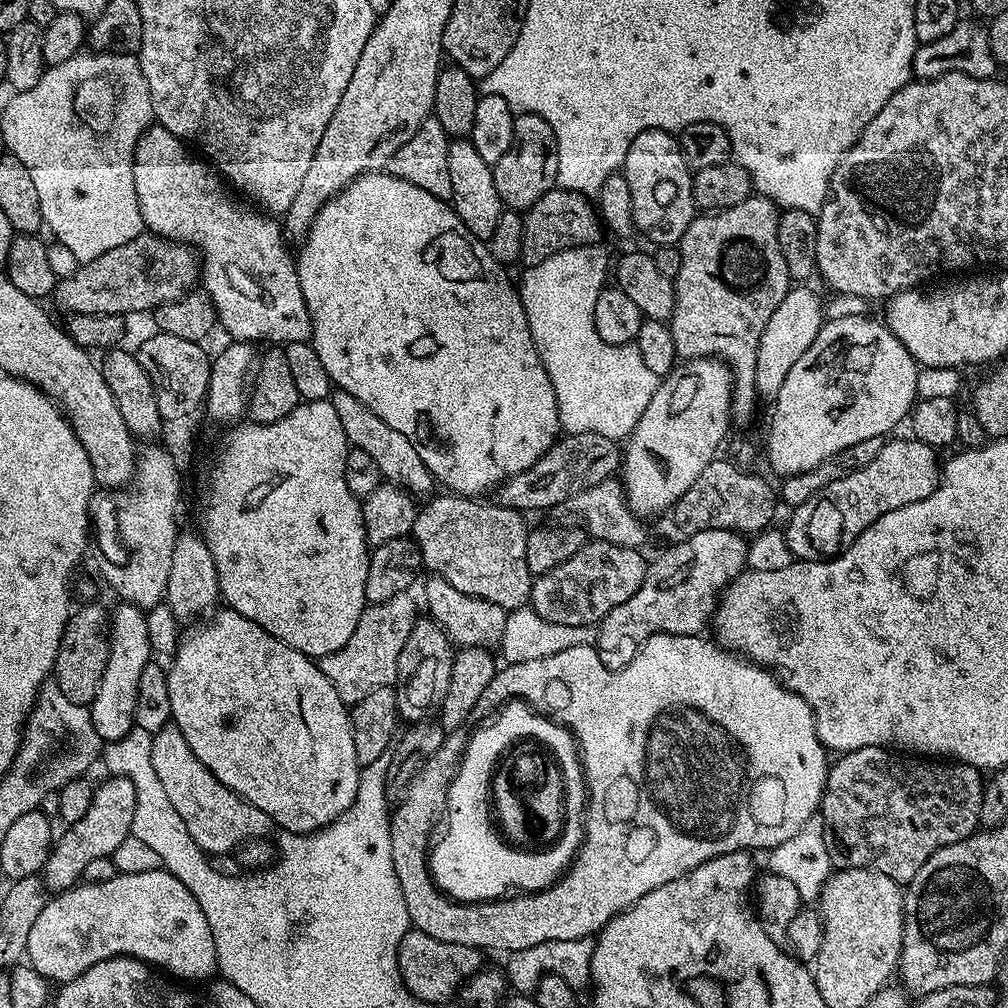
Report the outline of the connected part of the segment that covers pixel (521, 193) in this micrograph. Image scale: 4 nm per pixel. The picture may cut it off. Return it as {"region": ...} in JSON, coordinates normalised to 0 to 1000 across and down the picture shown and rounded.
{"region":[[[517,111],[510,121],[510,141],[498,157],[488,164],[490,185],[494,188],[494,196],[504,208],[523,208],[538,196],[547,187],[553,186],[554,145],[550,129],[534,113]]]}

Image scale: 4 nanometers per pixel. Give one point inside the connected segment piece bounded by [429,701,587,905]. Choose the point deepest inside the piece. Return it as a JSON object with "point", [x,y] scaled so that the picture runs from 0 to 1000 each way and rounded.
{"point":[465,857]}

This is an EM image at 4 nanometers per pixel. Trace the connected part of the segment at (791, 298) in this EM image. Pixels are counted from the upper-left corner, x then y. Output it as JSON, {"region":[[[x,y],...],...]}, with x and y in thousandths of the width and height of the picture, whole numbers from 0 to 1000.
{"region":[[[802,284],[783,285],[780,296],[772,300],[772,308],[764,312],[764,319],[760,319],[760,327],[756,327],[752,339],[752,359],[748,363],[748,379],[750,392],[755,398],[769,398],[772,387],[776,387],[776,379],[780,379],[780,371],[784,371],[784,363],[800,351],[804,339],[812,331],[815,320],[815,298],[802,287]]]}

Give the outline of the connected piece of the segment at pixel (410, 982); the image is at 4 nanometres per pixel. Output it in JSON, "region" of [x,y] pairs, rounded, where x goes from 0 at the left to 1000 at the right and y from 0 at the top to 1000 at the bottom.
{"region":[[[407,923],[397,936],[397,969],[401,971],[401,976],[411,990],[437,998],[448,987],[452,988],[461,973],[477,962],[476,948],[478,944],[475,940],[454,938],[450,935],[427,931],[425,925]]]}

